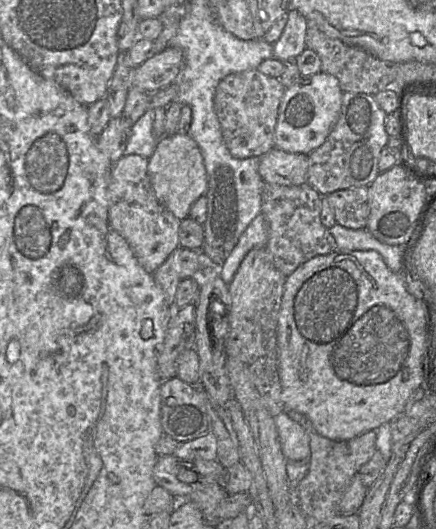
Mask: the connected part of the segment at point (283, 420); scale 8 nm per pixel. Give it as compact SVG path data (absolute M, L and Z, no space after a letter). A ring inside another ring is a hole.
M285 411L276 416L274 421L286 460L308 462L311 456L310 439L304 428Z

